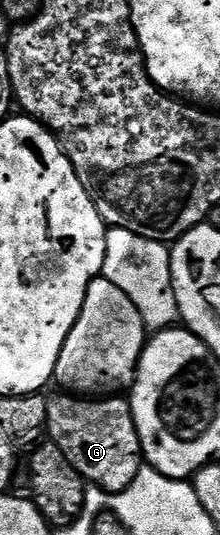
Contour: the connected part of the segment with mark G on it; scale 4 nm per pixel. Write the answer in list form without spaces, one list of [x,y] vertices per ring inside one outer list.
[[[84,395],[64,396],[48,397],[47,436],[89,486],[109,495],[130,488],[142,468],[131,400],[124,395],[104,395],[99,399],[89,399]]]

